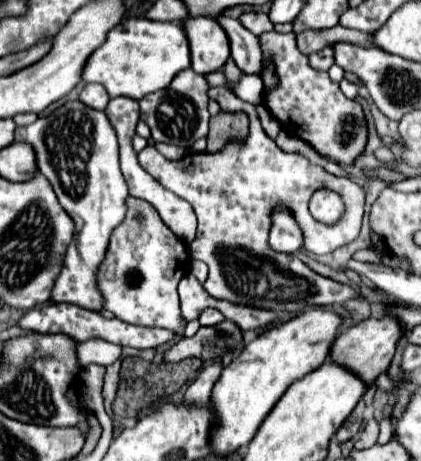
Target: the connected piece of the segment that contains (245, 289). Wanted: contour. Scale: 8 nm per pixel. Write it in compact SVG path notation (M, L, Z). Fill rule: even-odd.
M209 88L209 96L219 102L223 112L243 110L249 114L249 136L243 146L225 146L219 154L197 154L187 152L181 160L163 158L153 144L137 154L139 164L161 182L163 188L175 192L179 198L189 200L193 206L199 226L193 240L191 258L203 260L209 266L205 290L217 300L233 300L233 304L247 304L255 308L299 314L305 306L329 306L345 304L347 300L363 298L353 286L335 282L313 272L299 258L275 252L269 244L269 214L277 206L293 208L295 218L305 234L305 250L311 254L327 254L335 248L355 240L361 228L363 216L363 190L353 188L351 180L339 180L339 176L313 166L309 160L297 154L283 152L261 128L255 108L227 88ZM267 178L267 184L265 184ZM319 188L329 188L341 194L345 210L337 224L317 222L309 214L309 198Z

